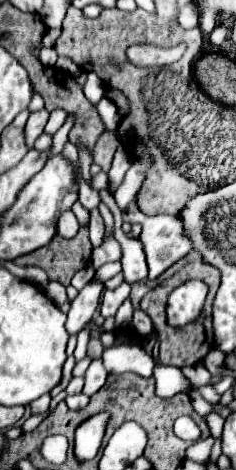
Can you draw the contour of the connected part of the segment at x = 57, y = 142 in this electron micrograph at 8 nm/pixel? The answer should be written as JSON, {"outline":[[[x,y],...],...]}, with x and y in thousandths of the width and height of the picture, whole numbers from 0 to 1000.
{"outline":[[[288,245],[267,268],[233,283],[220,296],[216,326],[208,334],[263,326],[271,309],[288,300],[288,285],[314,262],[314,247]]]}

